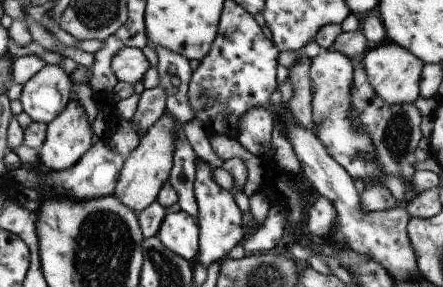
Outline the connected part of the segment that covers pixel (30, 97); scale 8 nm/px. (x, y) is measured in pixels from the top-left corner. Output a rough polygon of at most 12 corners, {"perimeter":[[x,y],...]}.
{"perimeter":[[47,64],[19,99],[33,121],[50,124],[74,98],[66,70]]}

